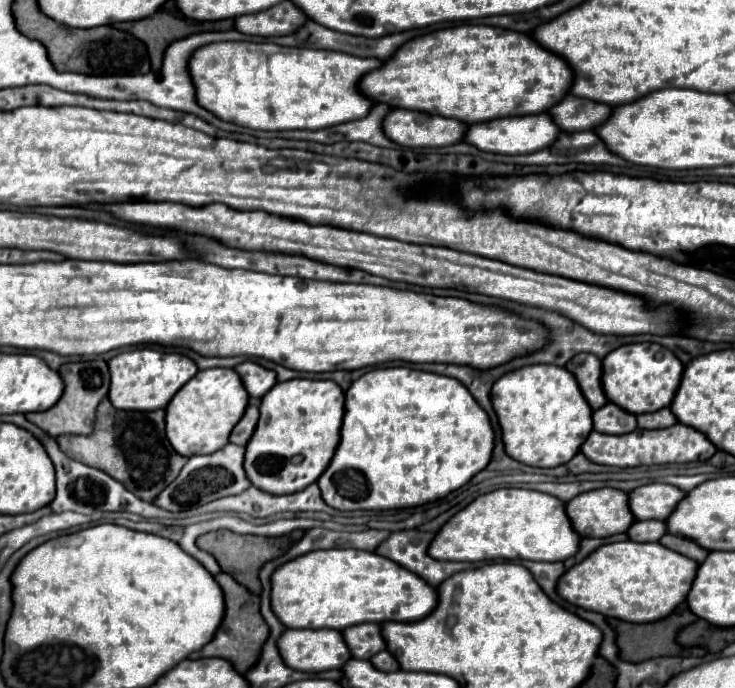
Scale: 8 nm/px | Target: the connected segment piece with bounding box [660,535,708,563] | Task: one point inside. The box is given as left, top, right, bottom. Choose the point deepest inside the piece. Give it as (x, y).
(681, 545)

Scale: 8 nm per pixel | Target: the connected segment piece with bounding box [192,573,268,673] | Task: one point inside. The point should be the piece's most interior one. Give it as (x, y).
(239, 639)

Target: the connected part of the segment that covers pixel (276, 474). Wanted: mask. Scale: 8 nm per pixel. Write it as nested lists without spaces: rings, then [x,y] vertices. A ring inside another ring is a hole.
[[[292,379],[276,383],[260,405],[260,421],[246,445],[244,469],[254,487],[284,495],[296,493],[312,485],[328,467],[338,441],[344,417],[344,393],[332,381]],[[300,455],[300,463],[292,463],[292,457]]]

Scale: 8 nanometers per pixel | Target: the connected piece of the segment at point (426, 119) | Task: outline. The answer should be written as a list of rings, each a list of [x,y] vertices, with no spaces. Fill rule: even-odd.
[[[390,109],[382,121],[382,131],[402,147],[446,147],[464,139],[466,123],[440,115]]]

